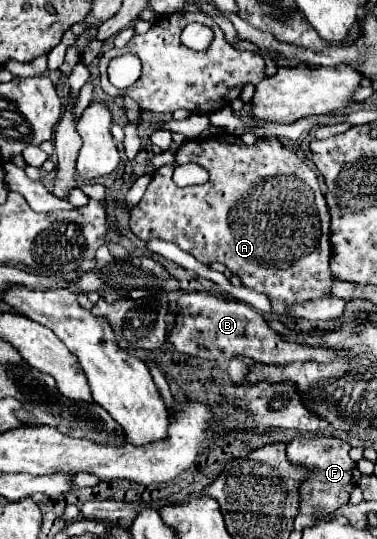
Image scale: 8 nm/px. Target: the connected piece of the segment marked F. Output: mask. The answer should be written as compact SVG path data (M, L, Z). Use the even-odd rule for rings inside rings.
M295 437L287 445L289 461L293 465L305 467L309 475L313 475L305 479L303 485L299 485L299 499L301 499L299 513L311 515L313 509L323 513L333 513L345 503L349 503L349 495L357 487L357 479L361 477L357 463L349 457L349 449L351 449L349 443L335 437Z

